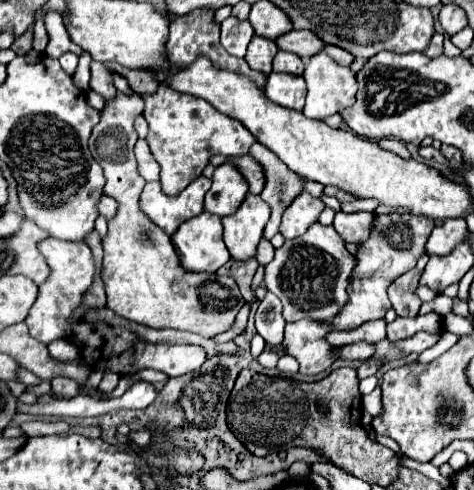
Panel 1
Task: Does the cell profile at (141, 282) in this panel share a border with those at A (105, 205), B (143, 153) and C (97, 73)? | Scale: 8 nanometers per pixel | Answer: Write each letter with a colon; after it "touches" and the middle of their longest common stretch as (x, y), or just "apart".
A: touches (116, 203)
B: touches (136, 162)
C: touches (112, 97)

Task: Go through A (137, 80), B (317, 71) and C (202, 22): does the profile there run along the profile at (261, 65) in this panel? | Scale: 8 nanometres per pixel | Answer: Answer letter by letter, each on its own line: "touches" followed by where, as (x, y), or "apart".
A: apart
B: apart
C: touches (252, 68)

